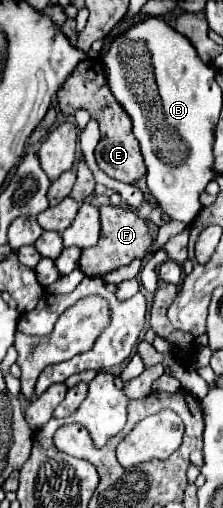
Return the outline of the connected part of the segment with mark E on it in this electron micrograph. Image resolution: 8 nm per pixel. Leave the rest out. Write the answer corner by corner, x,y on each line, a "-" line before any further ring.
88,57
76,65
76,69
72,71
72,77
68,77
62,89
58,89
58,105
60,105
60,111
68,115
74,115
76,109
88,109
90,115
96,117
96,121
100,123
100,133
102,133
94,153
96,165
108,177
116,181
124,181
124,183
136,183
140,177
146,175
146,165
140,153
140,145
136,137
132,135
132,121
128,113
122,109
122,105
114,101
114,95
110,93
106,85
106,71
100,57

